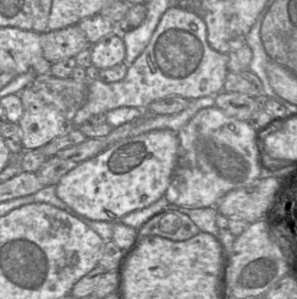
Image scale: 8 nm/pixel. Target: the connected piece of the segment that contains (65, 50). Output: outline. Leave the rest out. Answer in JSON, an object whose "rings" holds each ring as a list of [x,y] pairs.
{"rings":[[[78,25],[41,33],[41,46],[46,60],[55,63],[75,56],[91,47]]]}

